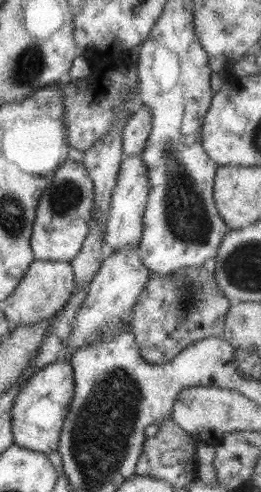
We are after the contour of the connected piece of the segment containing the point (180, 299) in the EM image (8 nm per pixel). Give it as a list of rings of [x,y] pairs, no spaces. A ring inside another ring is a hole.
[[[203,266],[181,268],[167,277],[150,273],[129,321],[138,352],[147,363],[161,365],[193,342],[208,337],[221,338],[231,302],[219,289],[214,273]]]

